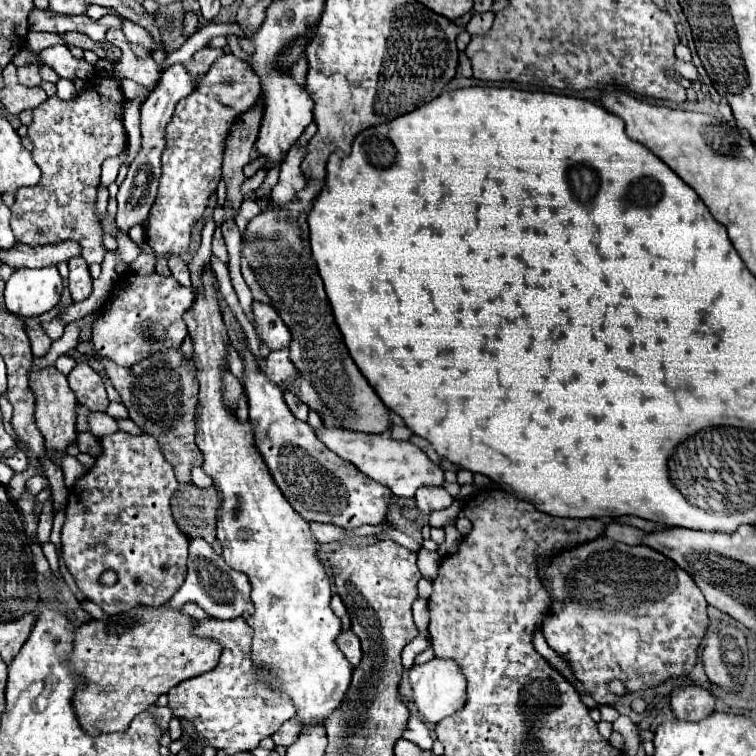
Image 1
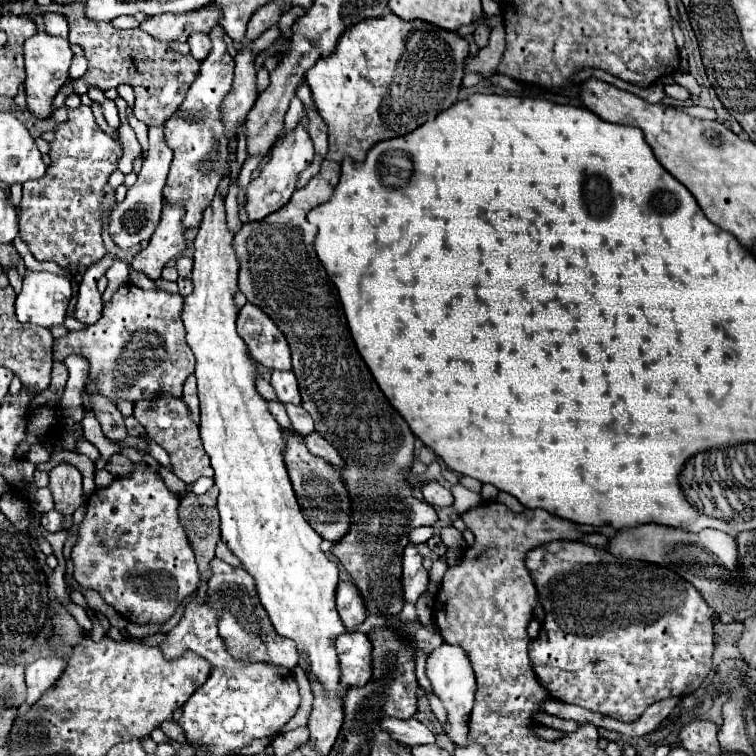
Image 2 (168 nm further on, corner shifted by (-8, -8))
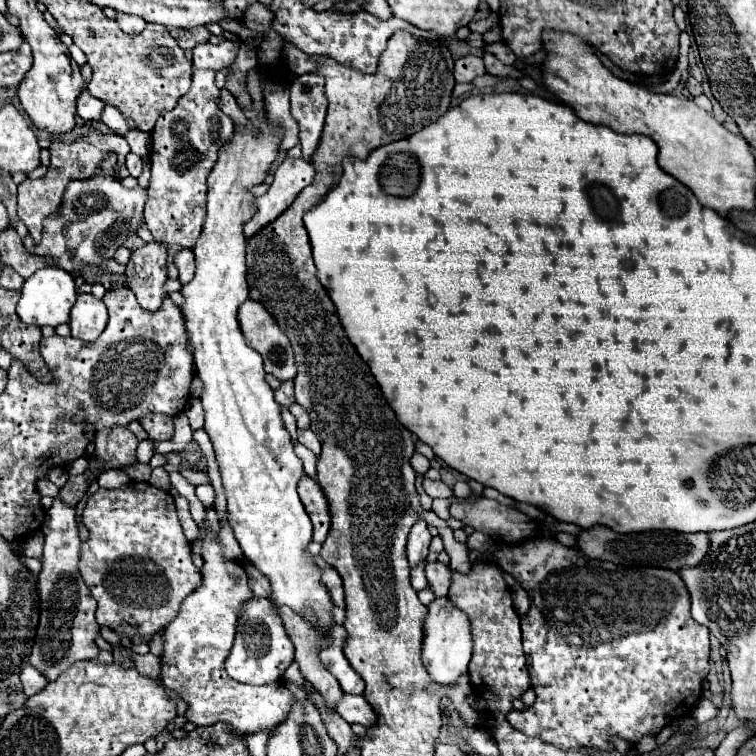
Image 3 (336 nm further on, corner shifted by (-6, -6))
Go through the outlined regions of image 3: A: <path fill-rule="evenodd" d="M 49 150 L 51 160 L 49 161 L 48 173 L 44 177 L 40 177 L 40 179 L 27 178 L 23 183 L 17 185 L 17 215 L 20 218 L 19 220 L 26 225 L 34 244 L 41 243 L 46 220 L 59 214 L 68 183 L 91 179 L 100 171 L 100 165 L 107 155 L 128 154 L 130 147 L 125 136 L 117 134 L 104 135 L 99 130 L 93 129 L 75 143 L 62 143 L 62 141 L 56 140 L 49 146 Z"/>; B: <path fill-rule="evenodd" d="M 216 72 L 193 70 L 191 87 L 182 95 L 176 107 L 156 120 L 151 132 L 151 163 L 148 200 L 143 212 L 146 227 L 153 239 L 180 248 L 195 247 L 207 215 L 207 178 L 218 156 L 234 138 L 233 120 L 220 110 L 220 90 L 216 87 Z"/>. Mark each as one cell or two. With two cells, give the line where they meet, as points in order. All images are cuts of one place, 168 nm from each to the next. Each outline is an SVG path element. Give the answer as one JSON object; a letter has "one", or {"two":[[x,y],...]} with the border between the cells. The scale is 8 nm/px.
{"A":"one","B":"one"}

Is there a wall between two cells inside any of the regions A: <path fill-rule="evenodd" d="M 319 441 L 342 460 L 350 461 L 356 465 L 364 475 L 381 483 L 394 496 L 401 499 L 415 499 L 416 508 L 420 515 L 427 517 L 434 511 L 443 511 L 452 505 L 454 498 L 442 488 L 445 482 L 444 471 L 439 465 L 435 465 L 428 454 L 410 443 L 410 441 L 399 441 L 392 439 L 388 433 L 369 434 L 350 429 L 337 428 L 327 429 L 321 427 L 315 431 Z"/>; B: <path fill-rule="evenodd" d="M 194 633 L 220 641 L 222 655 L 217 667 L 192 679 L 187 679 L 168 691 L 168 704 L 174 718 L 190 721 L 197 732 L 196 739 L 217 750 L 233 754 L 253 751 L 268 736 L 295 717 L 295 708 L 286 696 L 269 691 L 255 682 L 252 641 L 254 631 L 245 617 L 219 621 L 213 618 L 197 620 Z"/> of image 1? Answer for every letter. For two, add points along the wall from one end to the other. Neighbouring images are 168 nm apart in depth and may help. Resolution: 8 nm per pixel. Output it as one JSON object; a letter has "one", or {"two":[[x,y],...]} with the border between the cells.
{"A":{"two":[[441,487],[420,486],[415,491],[413,498]]},"B":"one"}

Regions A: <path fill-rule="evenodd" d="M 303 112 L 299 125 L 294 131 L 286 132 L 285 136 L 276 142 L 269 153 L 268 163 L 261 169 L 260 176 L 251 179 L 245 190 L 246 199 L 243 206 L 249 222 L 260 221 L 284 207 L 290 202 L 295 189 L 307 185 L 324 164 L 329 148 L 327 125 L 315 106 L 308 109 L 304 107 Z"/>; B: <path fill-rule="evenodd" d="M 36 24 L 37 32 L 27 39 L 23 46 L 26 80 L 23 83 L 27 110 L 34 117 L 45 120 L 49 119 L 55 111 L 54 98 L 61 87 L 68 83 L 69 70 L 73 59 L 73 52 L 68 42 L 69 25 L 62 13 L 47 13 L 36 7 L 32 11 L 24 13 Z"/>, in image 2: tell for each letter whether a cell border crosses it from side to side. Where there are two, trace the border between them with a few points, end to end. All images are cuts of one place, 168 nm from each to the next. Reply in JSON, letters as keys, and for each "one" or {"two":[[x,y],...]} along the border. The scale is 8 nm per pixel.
{"A":{"two":[[299,125],[301,124],[308,132],[314,154],[298,177],[295,184],[297,187]]},"B":{"two":[[44,14],[44,29],[50,34],[60,36],[66,40]]}}

